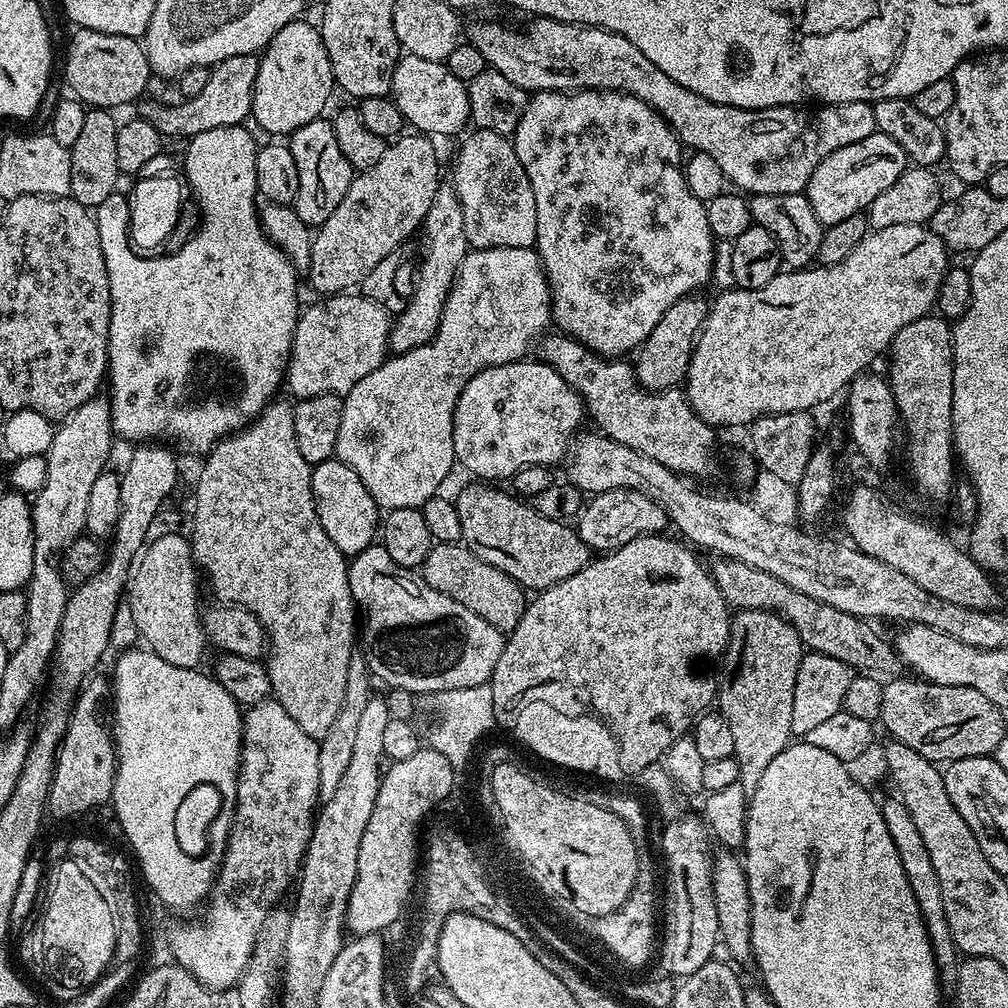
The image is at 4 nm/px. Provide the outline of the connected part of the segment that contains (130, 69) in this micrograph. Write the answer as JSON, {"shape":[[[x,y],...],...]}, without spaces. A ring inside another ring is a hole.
{"shape":[[[89,28],[73,33],[68,57],[64,60],[64,76],[72,87],[71,95],[81,104],[93,108],[117,110],[123,104],[135,105],[147,90],[148,79],[154,76],[143,43],[134,36],[106,34]]]}

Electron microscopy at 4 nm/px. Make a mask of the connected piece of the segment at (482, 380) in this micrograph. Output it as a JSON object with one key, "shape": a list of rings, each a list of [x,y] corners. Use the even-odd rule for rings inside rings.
{"shape":[[[525,358],[515,360],[509,364],[502,366],[490,366],[486,370],[482,370],[478,374],[474,374],[474,378],[470,378],[470,382],[466,382],[466,386],[462,390],[462,394],[456,403],[454,412],[454,454],[456,455],[456,464],[464,467],[466,471],[473,472],[473,477],[479,478],[484,482],[504,482],[512,477],[518,470],[522,470],[526,466],[538,466],[539,464],[547,464],[556,466],[556,463],[563,461],[569,455],[570,445],[573,443],[574,437],[581,431],[580,423],[586,420],[586,405],[574,389],[568,385],[562,378],[562,374],[558,374],[555,368],[541,362],[539,359]]]}

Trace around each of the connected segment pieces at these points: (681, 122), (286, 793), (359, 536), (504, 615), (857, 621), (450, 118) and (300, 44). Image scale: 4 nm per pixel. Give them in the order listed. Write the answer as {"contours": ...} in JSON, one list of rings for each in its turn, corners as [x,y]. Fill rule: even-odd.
{"contours":[[[[543,18],[533,19],[532,24],[528,24],[525,28],[511,28],[508,24],[499,24],[496,20],[476,20],[472,25],[467,25],[466,36],[467,43],[474,46],[474,50],[478,50],[482,54],[485,65],[493,68],[498,74],[504,75],[510,82],[514,82],[514,86],[522,86],[522,90],[529,94],[537,92],[575,92],[577,90],[587,90],[589,88],[597,88],[599,92],[625,92],[636,98],[642,98],[642,102],[646,102],[646,106],[653,108],[660,117],[672,128],[676,133],[676,137],[680,140],[681,145],[685,149],[692,152],[701,152],[702,154],[710,154],[710,158],[714,158],[714,162],[718,162],[718,166],[722,166],[722,174],[725,181],[729,185],[735,186],[741,193],[757,196],[758,194],[794,194],[795,192],[804,192],[807,189],[812,172],[819,164],[825,160],[834,150],[838,150],[842,146],[850,146],[850,142],[862,142],[862,138],[866,138],[872,132],[876,131],[876,123],[874,122],[874,110],[872,104],[867,100],[862,102],[846,102],[845,104],[837,104],[835,106],[816,106],[813,112],[808,113],[800,106],[789,106],[786,108],[735,108],[734,106],[726,106],[725,104],[715,104],[706,98],[702,98],[702,94],[694,94],[694,90],[686,90],[686,86],[678,86],[678,82],[674,82],[674,78],[662,74],[662,70],[658,70],[658,66],[654,66],[654,62],[650,62],[650,58],[646,58],[646,54],[642,54],[642,50],[638,50],[638,46],[634,46],[634,42],[622,38],[622,34],[614,34],[605,28],[595,28],[589,24],[571,24],[570,22],[562,22],[561,20],[545,20]]],[[[274,698],[247,709],[243,718],[244,745],[240,751],[240,777],[236,783],[233,826],[228,833],[224,861],[220,863],[216,882],[203,909],[204,921],[188,920],[185,924],[174,925],[168,932],[171,959],[185,968],[202,987],[216,994],[227,992],[240,980],[274,909],[297,883],[321,803],[318,790],[320,746],[317,737],[306,734],[306,730],[302,730],[302,726],[298,726],[298,722],[294,722],[294,718],[290,718],[290,714],[286,714],[286,710],[282,710]]],[[[335,458],[315,465],[312,469],[312,497],[322,530],[326,530],[330,542],[334,542],[345,557],[358,555],[377,539],[378,525],[382,520],[381,509],[377,508],[374,498],[370,498],[370,490],[362,478],[358,478],[350,466]]],[[[433,543],[430,554],[426,554],[422,565],[422,575],[434,590],[446,594],[446,598],[454,598],[454,602],[462,602],[466,610],[474,610],[478,618],[486,618],[490,626],[505,634],[512,631],[522,618],[526,607],[526,592],[520,583],[510,574],[498,570],[498,566],[490,566],[490,562],[482,562],[478,554],[474,554],[463,543]]],[[[716,558],[713,561],[713,564],[710,564],[712,577],[716,580],[722,598],[733,609],[750,608],[779,612],[780,617],[790,621],[794,630],[798,630],[805,649],[821,652],[830,658],[838,658],[838,662],[846,662],[857,673],[879,674],[884,678],[892,678],[899,673],[896,671],[902,668],[902,661],[895,647],[889,641],[887,644],[868,625],[871,623],[867,619],[846,614],[846,610],[834,610],[834,606],[826,606],[826,602],[810,598],[794,590],[794,586],[786,586],[782,578],[774,578],[774,574],[766,574],[766,570],[746,566],[746,562],[727,558]]],[[[409,54],[401,55],[392,75],[390,95],[398,110],[402,110],[405,121],[411,127],[413,124],[416,127],[413,129],[417,133],[429,138],[456,135],[459,137],[469,127],[472,115],[467,83],[454,78],[454,74],[450,74],[447,63]]],[[[304,18],[291,20],[282,26],[260,56],[251,119],[272,138],[287,137],[306,126],[306,122],[321,119],[323,112],[320,111],[334,93],[332,67],[320,29],[315,23],[307,24],[306,21]]]]}

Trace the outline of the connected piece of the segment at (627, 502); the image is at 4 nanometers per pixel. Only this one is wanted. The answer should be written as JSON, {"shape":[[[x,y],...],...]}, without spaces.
{"shape":[[[634,488],[598,492],[589,500],[592,501],[589,504],[587,501],[583,505],[578,517],[578,531],[582,542],[586,542],[588,548],[600,554],[613,552],[615,548],[626,546],[626,542],[639,536],[663,533],[670,524],[663,506],[651,500],[645,492],[639,492]]]}

